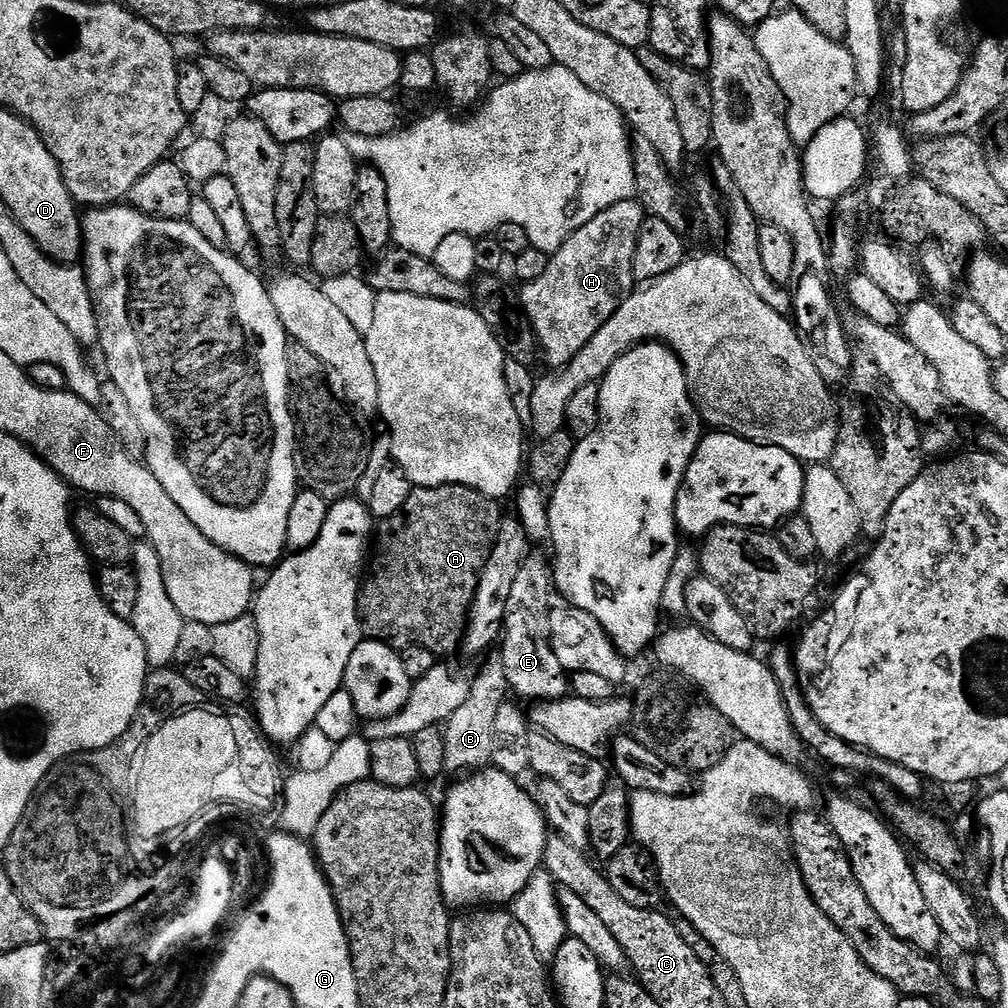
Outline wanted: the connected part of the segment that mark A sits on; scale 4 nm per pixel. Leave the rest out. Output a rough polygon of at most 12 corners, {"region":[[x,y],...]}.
{"region":[[413,487],[374,532],[361,633],[461,647],[501,505]]}

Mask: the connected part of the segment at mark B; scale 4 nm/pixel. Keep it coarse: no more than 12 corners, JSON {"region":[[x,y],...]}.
{"region":[[486,661],[443,725],[445,773],[491,765],[506,666]]}

